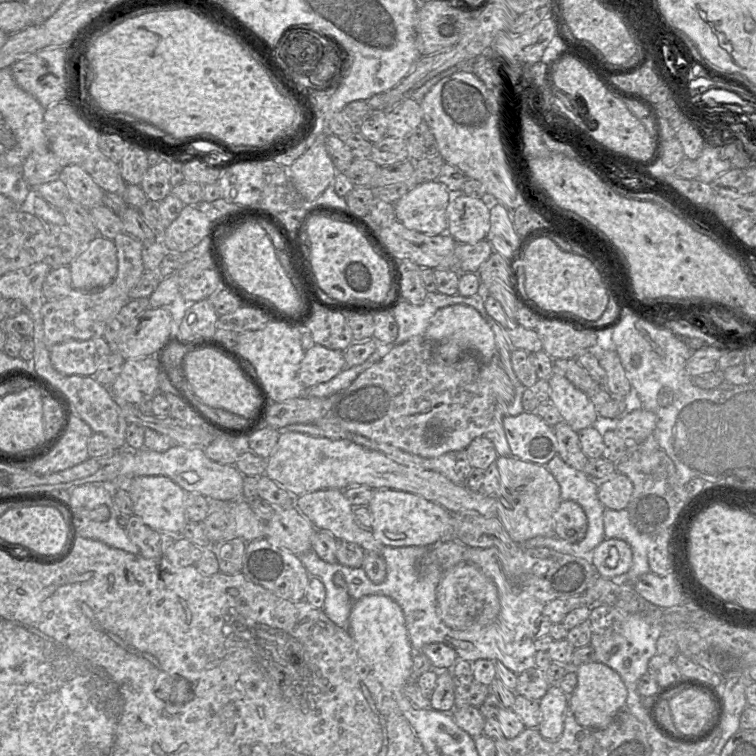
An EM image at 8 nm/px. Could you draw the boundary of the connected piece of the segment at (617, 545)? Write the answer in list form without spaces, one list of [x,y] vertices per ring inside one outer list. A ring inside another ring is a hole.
[[[604,539],[589,556],[600,576],[607,579],[624,577],[633,560],[630,546],[619,539]]]

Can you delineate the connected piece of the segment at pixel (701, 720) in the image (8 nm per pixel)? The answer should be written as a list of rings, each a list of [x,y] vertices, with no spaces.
[[[698,687],[672,696],[669,708],[676,729],[683,734],[695,734],[709,727],[717,711],[712,695]]]

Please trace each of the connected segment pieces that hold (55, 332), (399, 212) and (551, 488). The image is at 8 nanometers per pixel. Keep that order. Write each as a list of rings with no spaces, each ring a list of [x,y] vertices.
[[[120,233],[113,242],[116,248],[117,271],[112,283],[93,292],[72,289],[66,296],[46,300],[41,308],[43,342],[51,348],[70,340],[90,340],[103,337],[107,325],[116,319],[121,309],[132,299],[130,291],[145,272],[142,262],[144,244],[127,233]]]
[[[438,180],[425,181],[395,202],[396,220],[428,235],[447,233],[447,208],[453,194]]]
[[[499,456],[495,463],[500,475],[499,489],[493,496],[497,516],[516,543],[536,536],[554,535],[554,514],[562,498],[560,486],[545,465]]]

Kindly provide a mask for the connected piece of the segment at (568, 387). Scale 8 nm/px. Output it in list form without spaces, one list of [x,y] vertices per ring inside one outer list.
[[[553,374],[548,382],[550,402],[558,409],[563,422],[576,432],[594,425],[599,416],[584,392],[560,374]]]

